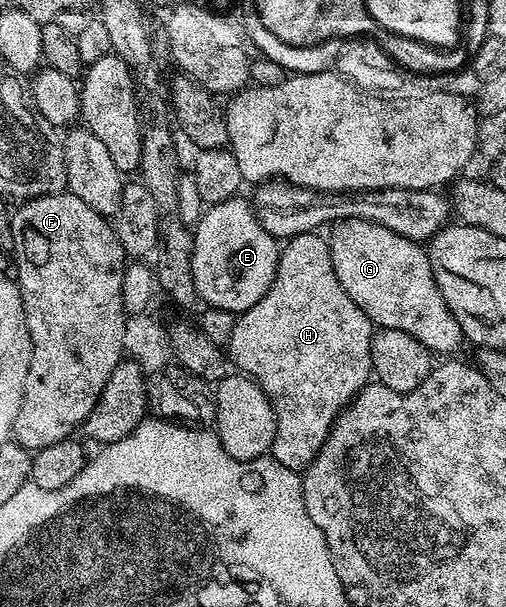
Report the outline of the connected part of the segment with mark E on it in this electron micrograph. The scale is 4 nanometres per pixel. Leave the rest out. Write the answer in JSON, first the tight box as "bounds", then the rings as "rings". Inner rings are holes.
{"bounds":[191,195,281,315],"rings":[[[241,195],[227,198],[223,202],[210,204],[202,212],[200,221],[192,230],[193,254],[191,255],[191,273],[194,276],[194,285],[197,296],[211,309],[222,309],[234,315],[248,311],[271,287],[277,274],[277,264],[281,254],[279,241],[269,234],[258,220],[257,211]]]}

